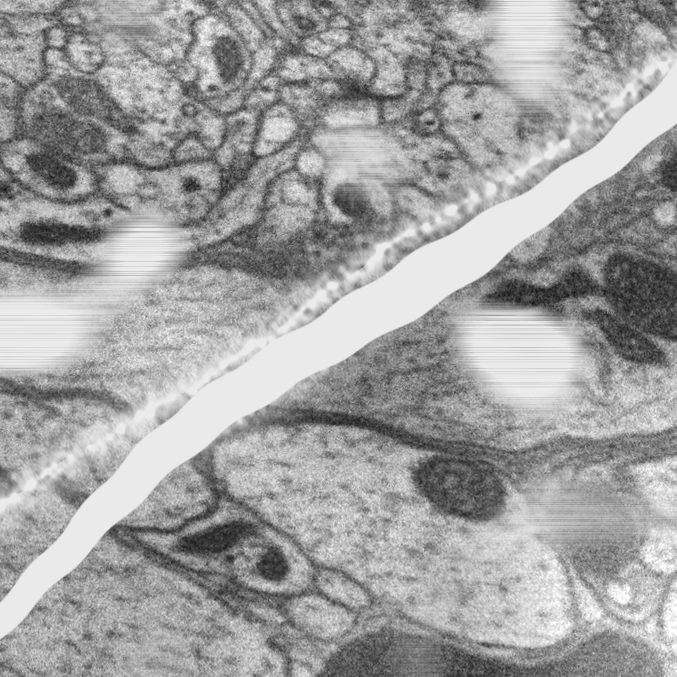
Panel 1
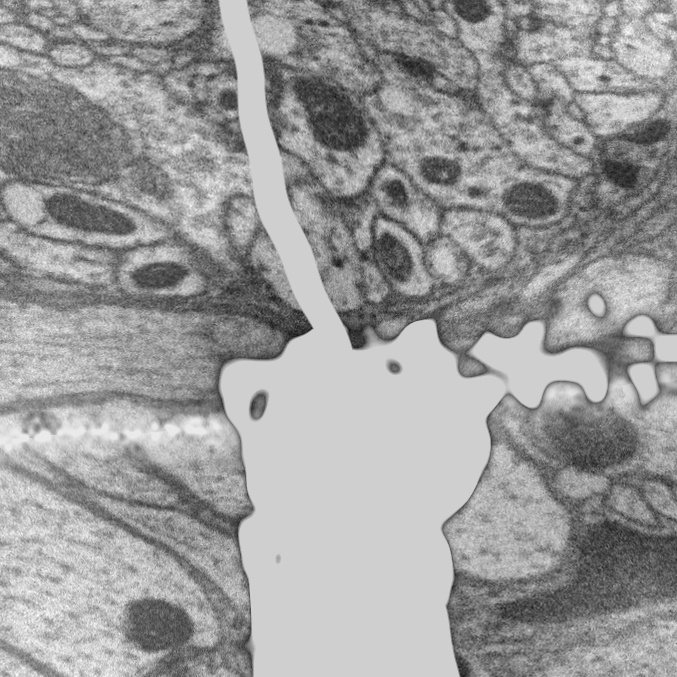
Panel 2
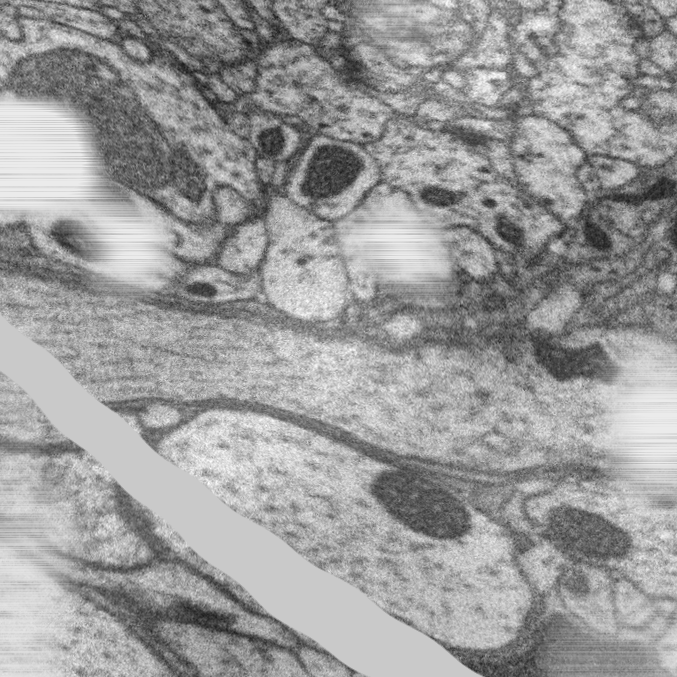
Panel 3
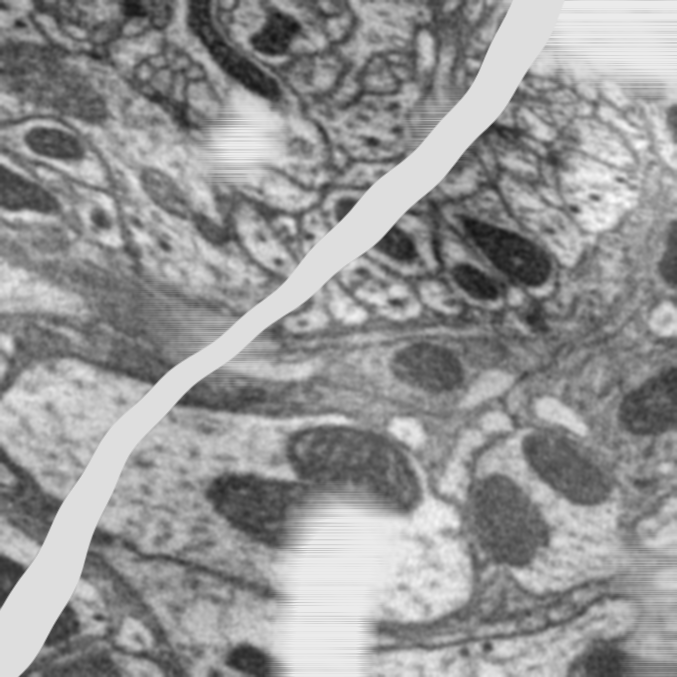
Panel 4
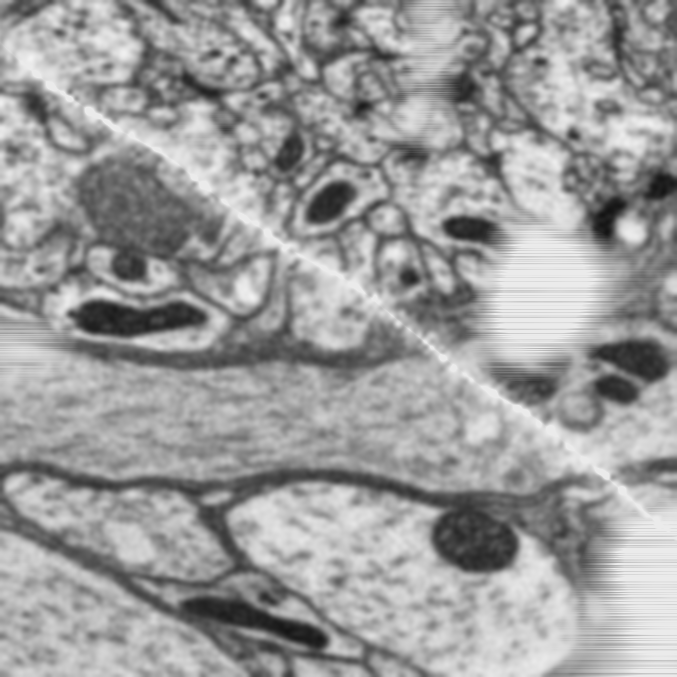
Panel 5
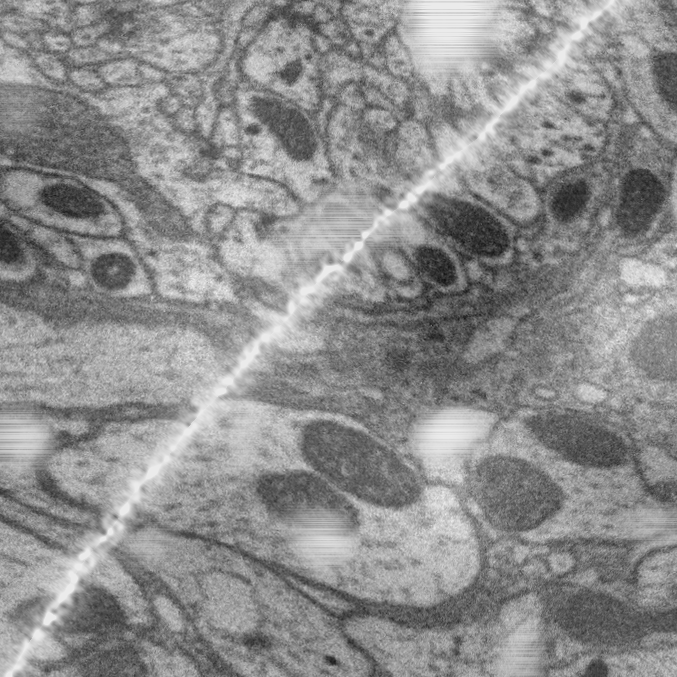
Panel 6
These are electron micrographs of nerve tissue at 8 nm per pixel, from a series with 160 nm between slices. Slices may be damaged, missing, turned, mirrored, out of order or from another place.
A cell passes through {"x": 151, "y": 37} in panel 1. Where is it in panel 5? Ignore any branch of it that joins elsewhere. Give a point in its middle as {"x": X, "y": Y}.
{"x": 273, "y": 64}

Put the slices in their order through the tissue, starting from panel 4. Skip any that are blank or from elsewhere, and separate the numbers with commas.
4, 6, 2, 3, 5, 1

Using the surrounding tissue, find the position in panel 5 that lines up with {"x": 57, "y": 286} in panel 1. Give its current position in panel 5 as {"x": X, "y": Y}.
{"x": 121, "y": 372}

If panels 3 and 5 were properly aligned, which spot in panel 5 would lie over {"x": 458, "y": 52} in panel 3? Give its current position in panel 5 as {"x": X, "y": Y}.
{"x": 457, "y": 62}

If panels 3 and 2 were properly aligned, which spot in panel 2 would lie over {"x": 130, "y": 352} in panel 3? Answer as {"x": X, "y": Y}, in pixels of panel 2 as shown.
{"x": 98, "y": 349}

